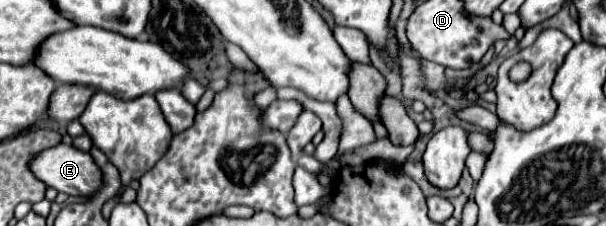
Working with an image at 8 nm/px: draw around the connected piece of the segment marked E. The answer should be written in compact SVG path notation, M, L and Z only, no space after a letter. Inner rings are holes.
M59 144L55 148L49 148L49 150L41 152L41 156L33 158L31 168L33 168L33 172L35 172L35 176L39 180L49 184L57 192L67 192L69 196L89 198L89 196L95 196L103 188L103 184L105 184L103 182L103 172L95 164L91 154L77 150L73 144Z

